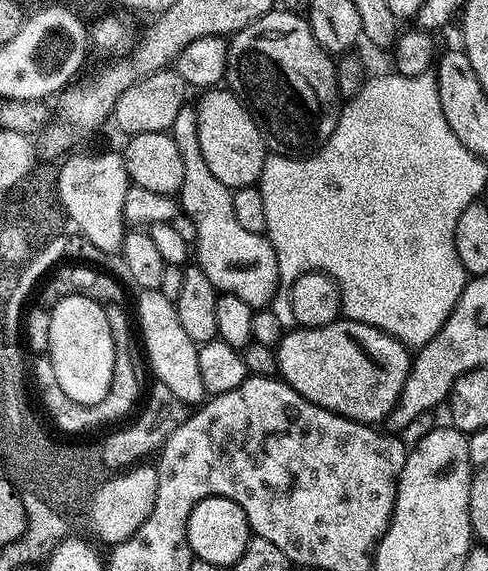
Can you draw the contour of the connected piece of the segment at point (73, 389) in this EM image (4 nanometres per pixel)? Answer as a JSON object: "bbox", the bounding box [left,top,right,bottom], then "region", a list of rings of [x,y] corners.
{"bbox":[47,295,115,406],"region":[[[83,295],[61,297],[59,303],[51,305],[47,358],[53,365],[61,392],[74,406],[99,403],[111,387],[115,371],[115,343],[108,317],[106,306]]]}

